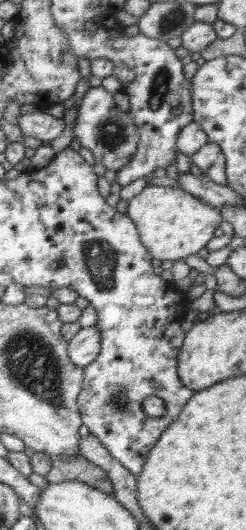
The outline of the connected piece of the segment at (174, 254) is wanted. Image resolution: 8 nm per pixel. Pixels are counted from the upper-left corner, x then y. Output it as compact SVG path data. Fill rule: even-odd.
M146 186L130 199L126 215L138 228L142 244L159 260L176 260L202 251L223 221L218 209L182 188Z

